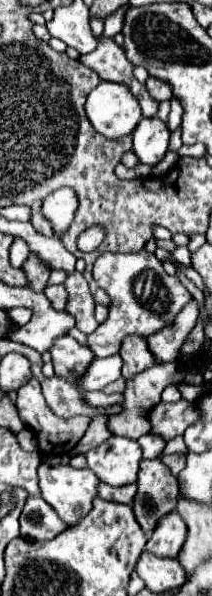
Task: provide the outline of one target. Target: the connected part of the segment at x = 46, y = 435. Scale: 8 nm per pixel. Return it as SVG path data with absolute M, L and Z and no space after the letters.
M32 378L28 384L24 384L24 388L18 390L16 408L20 412L20 420L34 432L40 452L46 454L46 456L50 456L50 454L68 454L70 450L74 450L74 446L84 436L84 432L88 428L88 422L90 422L88 416L74 416L74 418L64 420L64 418L58 418L56 414L52 414L52 410L48 408L48 404L42 396L40 382L36 378Z

